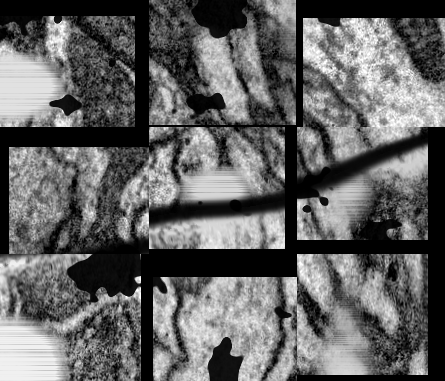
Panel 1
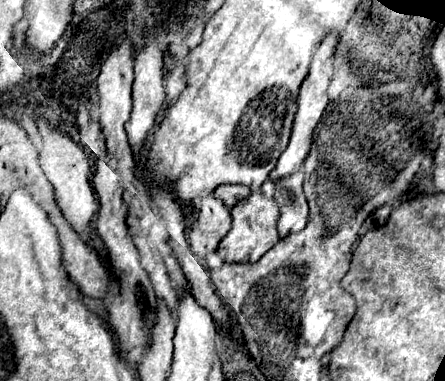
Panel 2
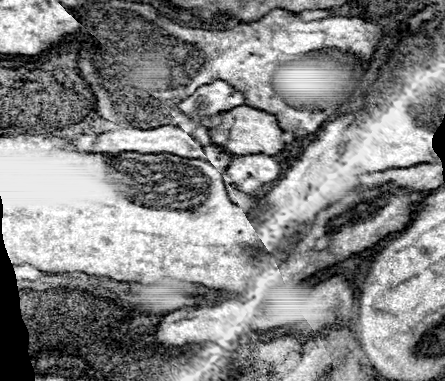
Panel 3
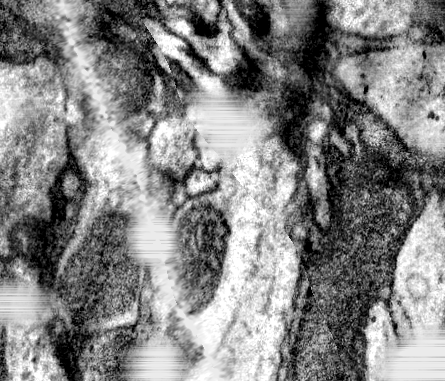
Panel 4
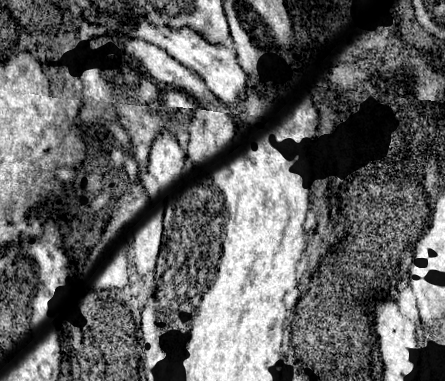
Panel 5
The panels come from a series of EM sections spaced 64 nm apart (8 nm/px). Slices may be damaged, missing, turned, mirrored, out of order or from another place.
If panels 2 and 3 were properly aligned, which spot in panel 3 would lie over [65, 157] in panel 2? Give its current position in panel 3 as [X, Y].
[254, 369]

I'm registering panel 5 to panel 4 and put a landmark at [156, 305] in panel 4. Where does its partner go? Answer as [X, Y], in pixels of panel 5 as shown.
[142, 274]

